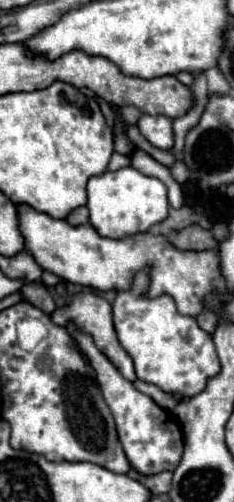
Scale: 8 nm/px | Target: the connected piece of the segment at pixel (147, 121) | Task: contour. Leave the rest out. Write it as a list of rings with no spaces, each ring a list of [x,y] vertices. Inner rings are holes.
[[[142,115],[138,119],[138,129],[140,133],[158,149],[172,149],[174,145],[174,135],[172,135],[172,121],[162,115]]]

